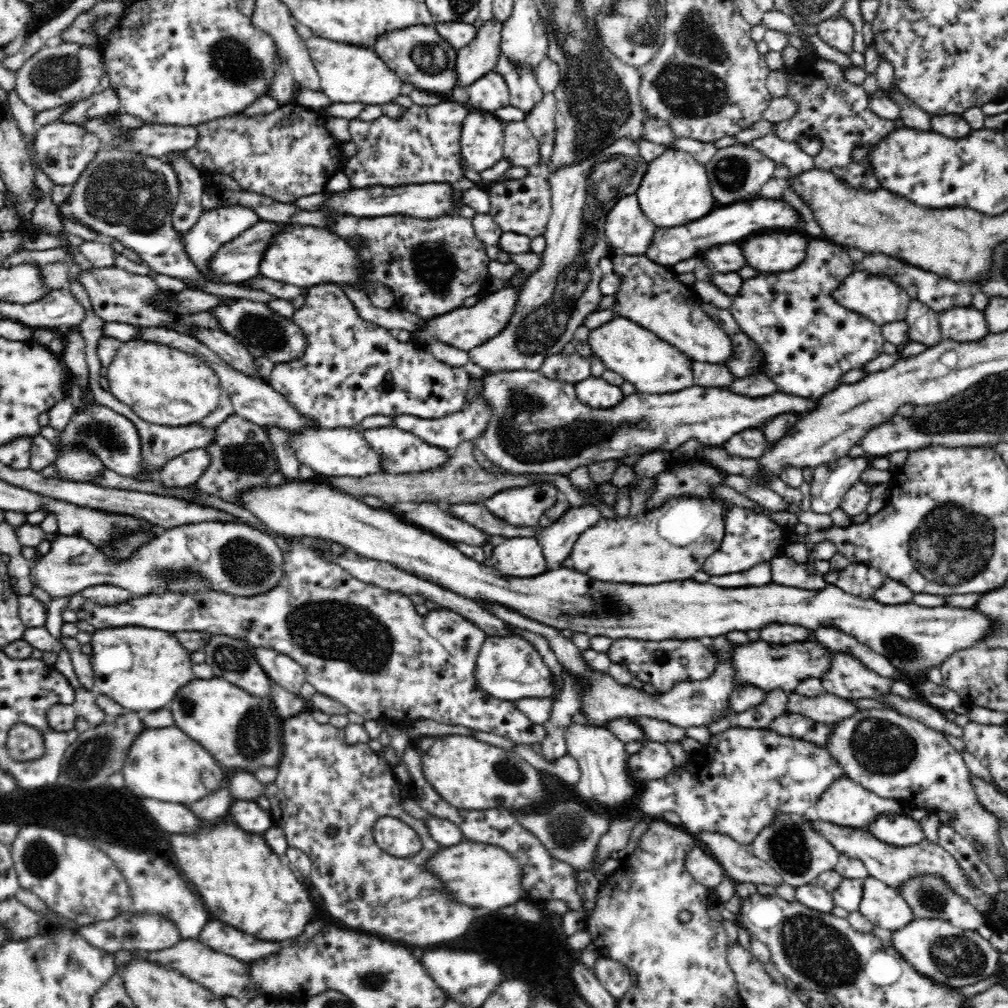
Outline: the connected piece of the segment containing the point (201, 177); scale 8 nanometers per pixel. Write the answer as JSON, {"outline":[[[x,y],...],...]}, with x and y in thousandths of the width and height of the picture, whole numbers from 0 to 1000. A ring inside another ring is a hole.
{"outline":[[[181,150],[169,151],[163,158],[175,170],[178,179],[178,195],[173,203],[170,219],[179,235],[183,234],[203,209],[200,192],[206,184],[204,174],[190,166]]]}

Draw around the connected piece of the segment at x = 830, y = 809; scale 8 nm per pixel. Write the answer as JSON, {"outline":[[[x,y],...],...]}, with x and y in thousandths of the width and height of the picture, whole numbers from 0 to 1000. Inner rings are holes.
{"outline":[[[836,771],[821,780],[821,784],[813,790],[809,798],[811,812],[819,816],[843,821],[854,821],[861,824],[865,813],[877,808],[896,808],[897,798],[890,793],[878,793],[861,785],[854,778],[841,771]]]}

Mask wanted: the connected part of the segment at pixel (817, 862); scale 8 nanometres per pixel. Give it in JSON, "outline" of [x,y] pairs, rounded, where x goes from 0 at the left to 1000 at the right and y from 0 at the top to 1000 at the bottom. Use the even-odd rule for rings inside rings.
{"outline":[[[774,808],[762,817],[745,836],[747,846],[763,857],[776,870],[777,875],[784,879],[796,879],[811,875],[812,869],[819,863],[828,863],[832,849],[834,848],[811,825],[804,813],[791,808]]]}

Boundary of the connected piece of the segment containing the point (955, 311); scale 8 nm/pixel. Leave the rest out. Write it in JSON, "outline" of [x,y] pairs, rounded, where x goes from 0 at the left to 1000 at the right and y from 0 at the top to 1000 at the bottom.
{"outline":[[[944,305],[930,311],[937,336],[951,340],[968,339],[981,329],[975,309],[962,305]]]}

